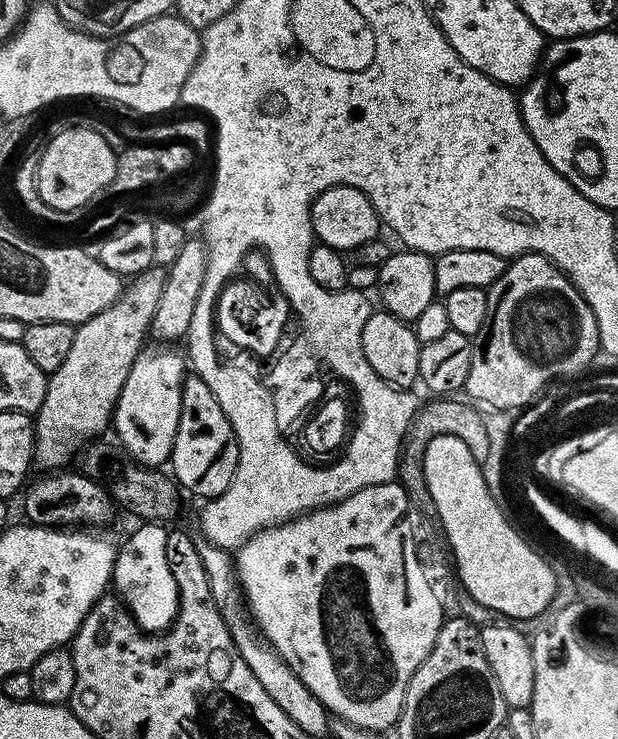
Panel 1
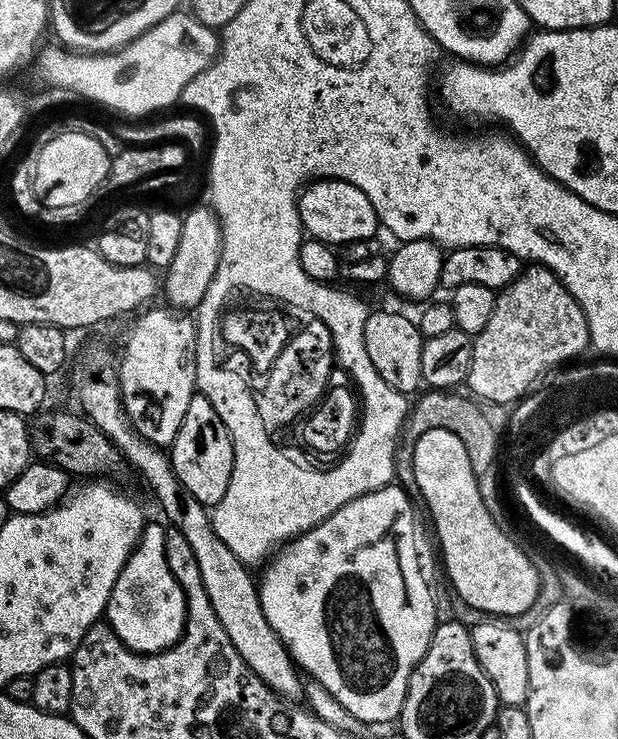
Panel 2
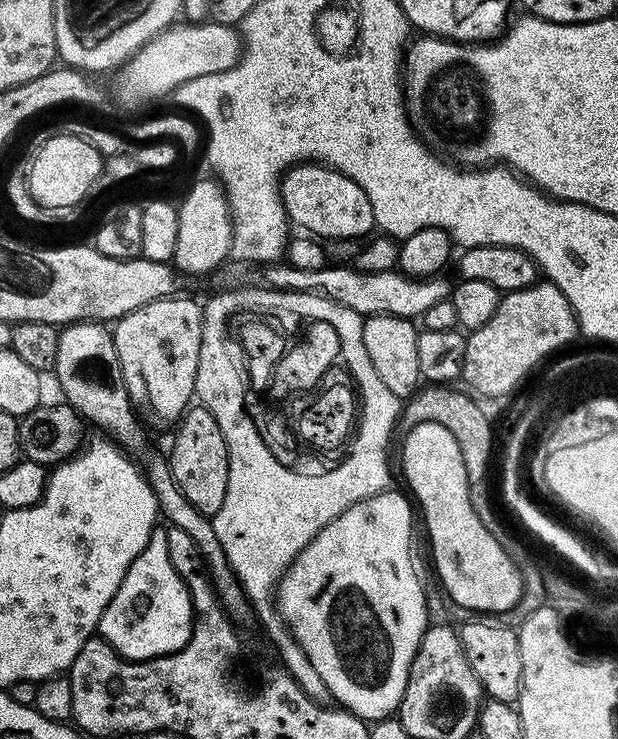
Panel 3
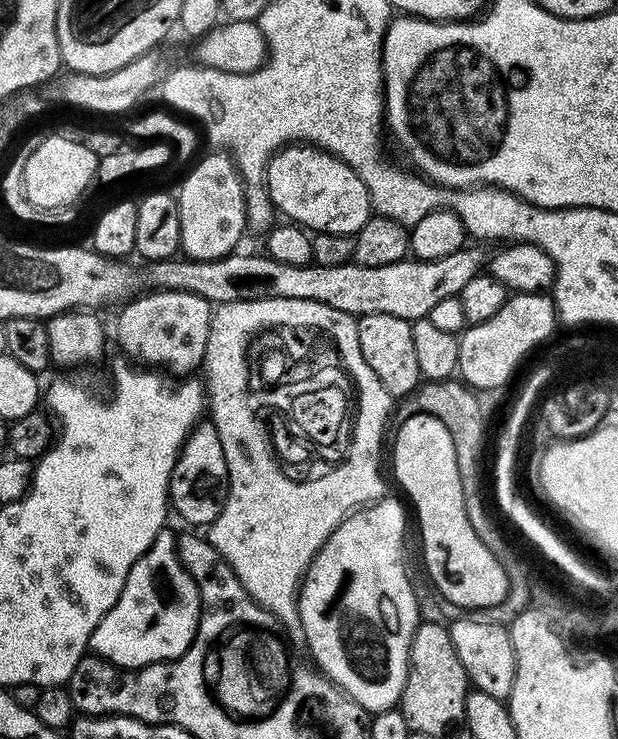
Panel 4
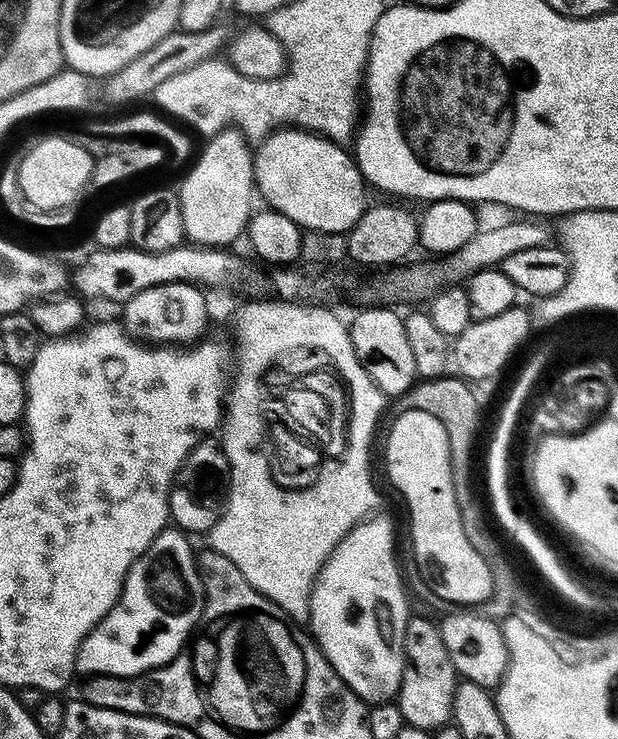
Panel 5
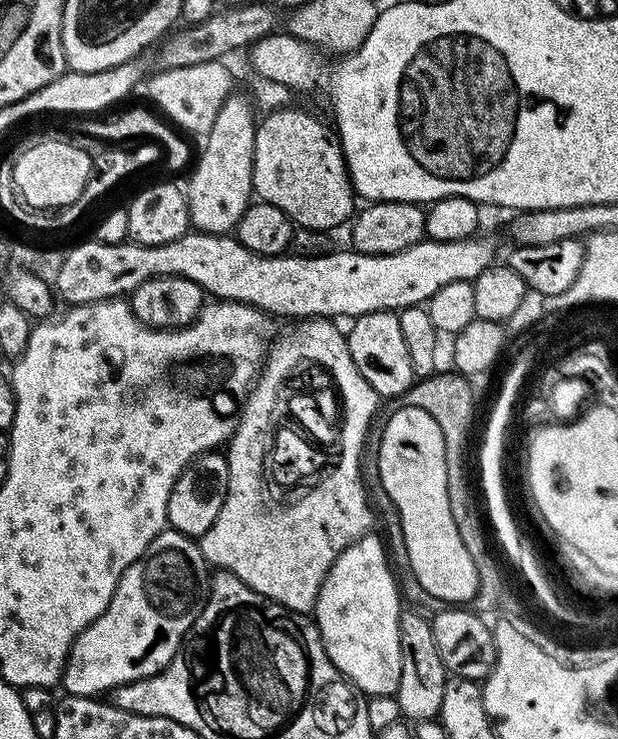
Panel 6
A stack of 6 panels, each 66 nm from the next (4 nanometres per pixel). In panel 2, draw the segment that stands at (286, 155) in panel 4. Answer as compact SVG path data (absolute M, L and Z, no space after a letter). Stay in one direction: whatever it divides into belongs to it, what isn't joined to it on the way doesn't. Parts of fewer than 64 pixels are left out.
M314 180L301 191L298 203L300 223L311 239L333 246L343 246L359 240L371 240L377 235L378 221L370 198L366 198L366 194L358 190L358 186L350 186L350 182Z

